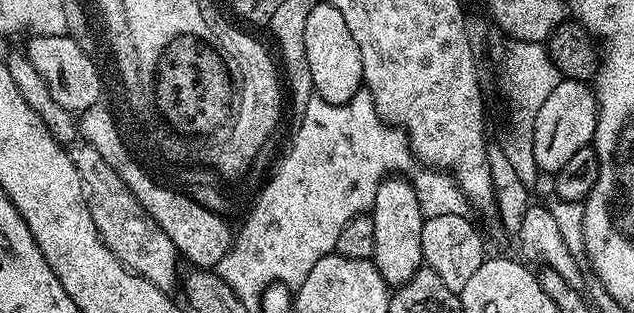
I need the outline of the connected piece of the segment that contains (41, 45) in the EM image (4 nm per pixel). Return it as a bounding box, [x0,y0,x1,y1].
[26,34,101,112]

